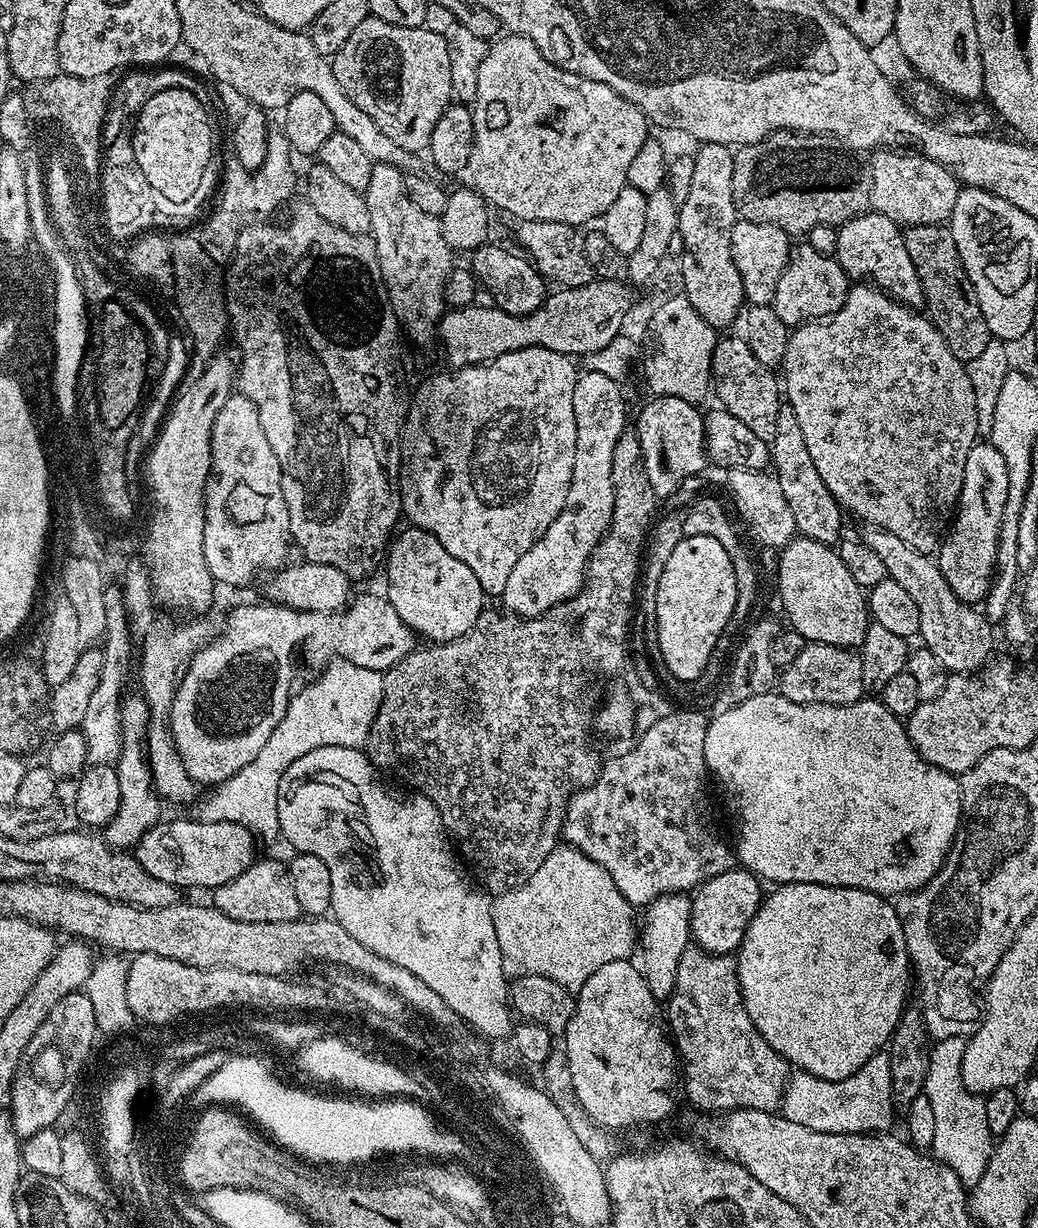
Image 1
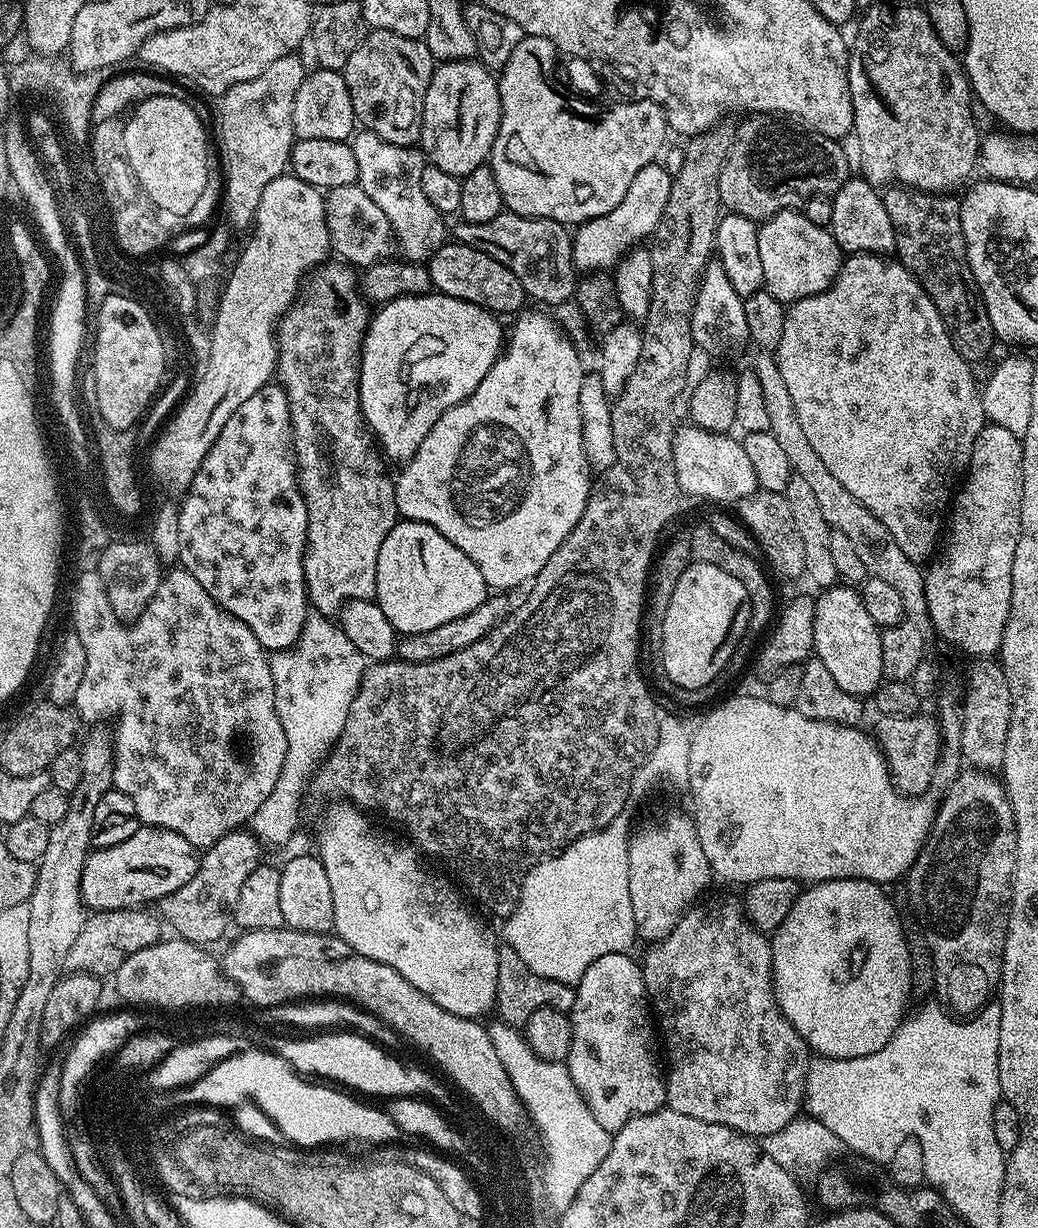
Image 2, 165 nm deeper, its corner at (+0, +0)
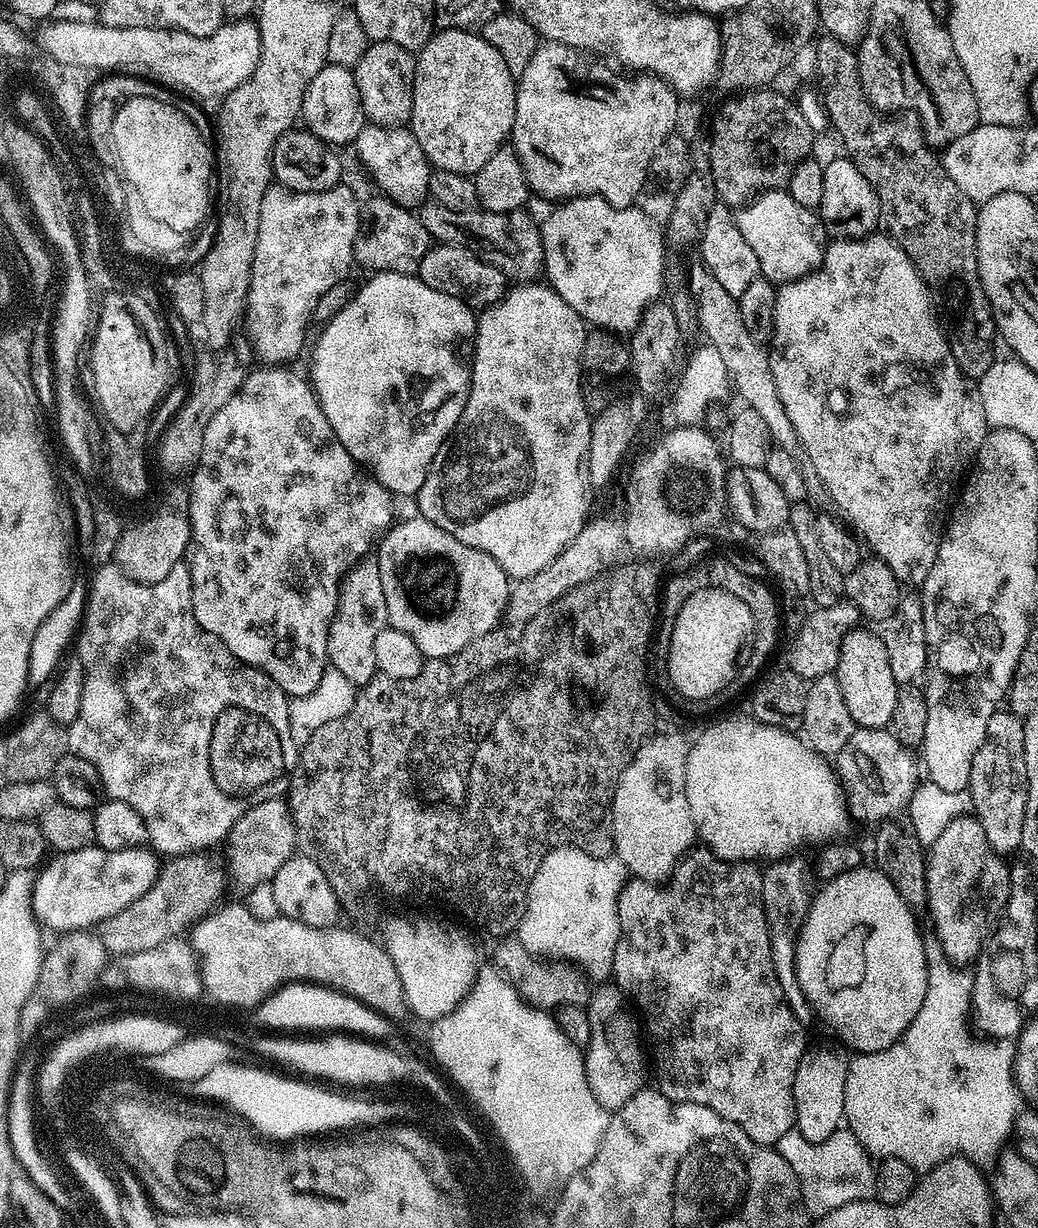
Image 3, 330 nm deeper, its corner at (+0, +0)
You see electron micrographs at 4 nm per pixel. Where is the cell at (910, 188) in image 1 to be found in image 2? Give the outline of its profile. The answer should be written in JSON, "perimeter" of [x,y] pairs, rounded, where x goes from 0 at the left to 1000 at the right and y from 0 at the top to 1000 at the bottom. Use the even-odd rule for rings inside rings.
{"perimeter":[[[844,2],[830,10],[833,18],[846,18],[848,28],[842,29],[842,39],[836,46],[836,55],[854,78],[857,85],[857,91],[842,91],[842,85],[834,83],[821,83],[823,86],[823,112],[829,120],[829,140],[828,143],[841,151],[870,151],[882,153],[885,156],[916,157],[935,140],[940,137],[940,126],[944,124],[946,107],[940,102],[940,91],[938,86],[931,86],[931,77],[938,77],[938,72],[933,65],[927,65],[929,54],[926,46],[918,40],[912,39],[904,31],[897,18],[892,18],[893,11],[884,13],[888,18],[886,26],[871,26],[873,11],[869,10],[863,15],[863,20],[857,15],[857,2],[854,11],[854,2]],[[861,20],[855,26],[854,21]],[[855,26],[855,28],[850,28]],[[840,88],[840,90],[838,90]],[[854,93],[857,94],[854,98]],[[913,106],[913,109],[909,109]]]}

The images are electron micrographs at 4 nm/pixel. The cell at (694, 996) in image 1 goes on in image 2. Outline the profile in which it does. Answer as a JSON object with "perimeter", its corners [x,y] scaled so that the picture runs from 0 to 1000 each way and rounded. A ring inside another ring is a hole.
{"perimeter":[[[694,730],[691,733],[679,732],[671,735],[660,743],[659,747],[645,757],[641,765],[629,768],[618,781],[620,801],[624,804],[624,814],[630,822],[631,830],[640,836],[644,846],[644,863],[642,860],[642,882],[644,884],[643,901],[653,907],[665,907],[665,910],[676,910],[676,914],[688,914],[706,919],[717,925],[733,927],[751,920],[759,914],[772,908],[775,897],[775,885],[778,877],[780,854],[776,848],[765,839],[761,831],[751,825],[748,818],[748,805],[744,803],[744,766],[727,755],[718,745],[718,739],[712,732]]]}

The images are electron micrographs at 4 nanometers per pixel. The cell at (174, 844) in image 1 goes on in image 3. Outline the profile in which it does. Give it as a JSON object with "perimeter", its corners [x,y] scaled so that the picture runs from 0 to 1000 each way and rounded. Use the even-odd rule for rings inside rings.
{"perimeter":[[[90,689],[64,694],[50,700],[54,700],[47,700],[38,708],[39,714],[36,717],[34,714],[29,729],[32,745],[43,757],[51,756],[54,761],[88,757],[114,744],[114,741],[121,741],[125,735],[137,731],[137,728],[145,725],[156,706],[155,701],[150,701],[151,695],[143,689],[121,692]]]}

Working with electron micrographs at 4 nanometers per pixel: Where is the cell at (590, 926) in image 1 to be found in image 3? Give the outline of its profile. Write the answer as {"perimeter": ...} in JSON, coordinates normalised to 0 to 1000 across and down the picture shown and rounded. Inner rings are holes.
{"perimeter":[[[533,691],[509,722],[509,737],[499,757],[503,770],[521,780],[546,783],[571,799],[585,799],[597,763],[595,733],[606,713],[592,696],[569,697],[559,691]]]}

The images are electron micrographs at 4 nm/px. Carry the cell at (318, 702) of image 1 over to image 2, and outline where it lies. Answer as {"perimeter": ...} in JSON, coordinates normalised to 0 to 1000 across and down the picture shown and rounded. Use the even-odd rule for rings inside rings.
{"perimeter":[[[307,500],[297,501],[283,527],[261,532],[260,549],[264,552],[264,575],[268,588],[272,588],[272,594],[276,596],[276,621],[272,621],[272,630],[268,632],[268,637],[264,637],[264,643],[260,643],[260,650],[256,650],[252,656],[249,656],[241,669],[241,677],[251,688],[280,686],[281,680],[289,671],[289,647],[296,638],[298,641],[308,620],[316,615],[316,612],[329,598],[329,591],[333,591],[333,581],[337,581],[337,572],[341,572],[341,565],[345,565],[352,543],[353,536],[345,529],[345,526],[341,526],[341,523],[333,520],[331,514],[321,504]]]}

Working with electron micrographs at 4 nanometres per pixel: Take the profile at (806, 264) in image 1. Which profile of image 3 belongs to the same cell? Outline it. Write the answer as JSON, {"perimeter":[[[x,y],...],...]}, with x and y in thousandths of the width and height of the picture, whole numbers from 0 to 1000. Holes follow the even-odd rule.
{"perimeter":[[[758,155],[735,156],[708,173],[711,187],[730,210],[732,225],[749,233],[779,225],[794,213],[796,190],[787,173],[769,168]]]}

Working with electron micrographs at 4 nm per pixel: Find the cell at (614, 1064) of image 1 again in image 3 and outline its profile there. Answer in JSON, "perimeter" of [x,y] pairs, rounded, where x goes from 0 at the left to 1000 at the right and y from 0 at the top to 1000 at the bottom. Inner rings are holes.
{"perimeter":[[[582,800],[569,809],[565,818],[568,829],[568,845],[562,854],[563,871],[572,894],[587,904],[598,902],[622,885],[626,876],[626,863],[620,861],[622,850],[617,848],[618,834],[609,828],[610,822],[601,818],[603,811],[592,800]]]}

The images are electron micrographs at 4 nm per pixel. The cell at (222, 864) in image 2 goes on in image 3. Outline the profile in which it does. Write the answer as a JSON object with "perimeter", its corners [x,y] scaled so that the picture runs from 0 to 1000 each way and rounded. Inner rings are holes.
{"perimeter":[[[267,650],[249,653],[220,677],[220,710],[232,725],[238,725],[261,717],[262,713],[286,693],[285,677],[276,654]]]}

